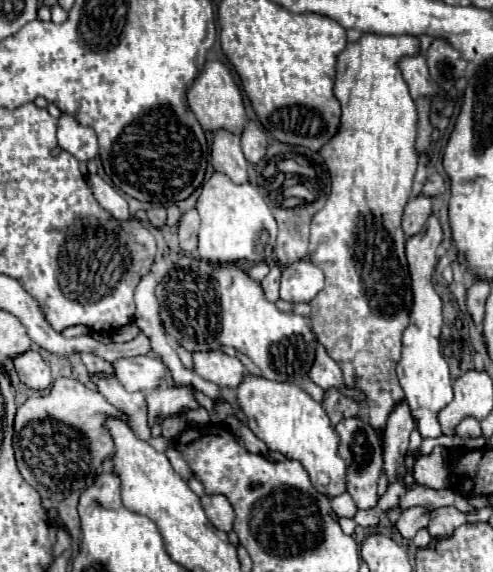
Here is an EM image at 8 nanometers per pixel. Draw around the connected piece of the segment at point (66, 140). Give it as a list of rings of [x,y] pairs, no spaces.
[[[61,113],[57,121],[59,147],[69,151],[79,161],[89,161],[97,155],[97,135],[91,127],[81,125],[73,115]]]

